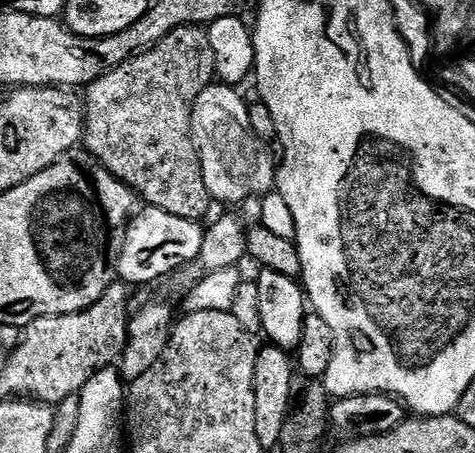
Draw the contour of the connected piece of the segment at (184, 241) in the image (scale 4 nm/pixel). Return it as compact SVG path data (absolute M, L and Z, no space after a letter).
M155 206L139 209L126 225L124 248L118 257L118 278L131 287L137 288L137 286L146 286L149 282L158 282L181 266L189 267L200 256L205 235L206 231L201 221L184 220L184 216L172 216L172 212L164 212Z

